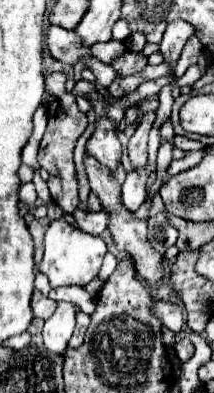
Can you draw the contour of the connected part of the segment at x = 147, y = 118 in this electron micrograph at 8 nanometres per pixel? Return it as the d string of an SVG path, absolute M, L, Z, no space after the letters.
M151 110L143 116L143 122L135 130L135 134L129 138L127 150L129 150L129 158L131 158L133 166L145 166L147 164L147 134L149 134L153 122L155 122L155 112Z

